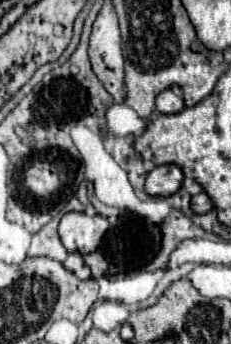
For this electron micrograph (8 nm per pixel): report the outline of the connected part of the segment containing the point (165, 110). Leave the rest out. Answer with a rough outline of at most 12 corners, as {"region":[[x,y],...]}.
{"region":[[172,90],[156,96],[156,110],[176,114],[184,110],[184,100]]}

